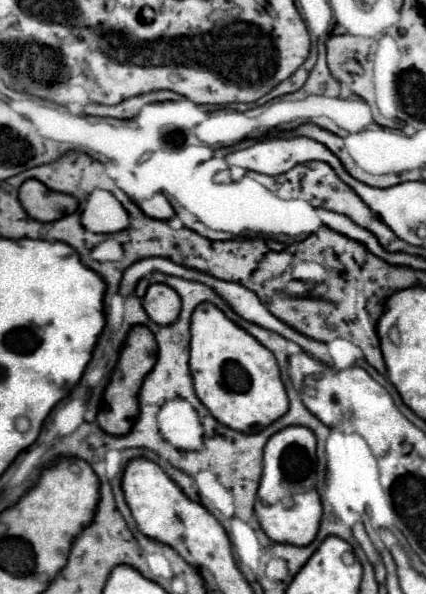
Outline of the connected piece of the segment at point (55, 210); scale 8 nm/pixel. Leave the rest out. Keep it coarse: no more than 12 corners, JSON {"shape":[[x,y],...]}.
{"shape":[[38,179],[20,185],[20,203],[38,221],[78,209],[72,195],[50,191]]}

